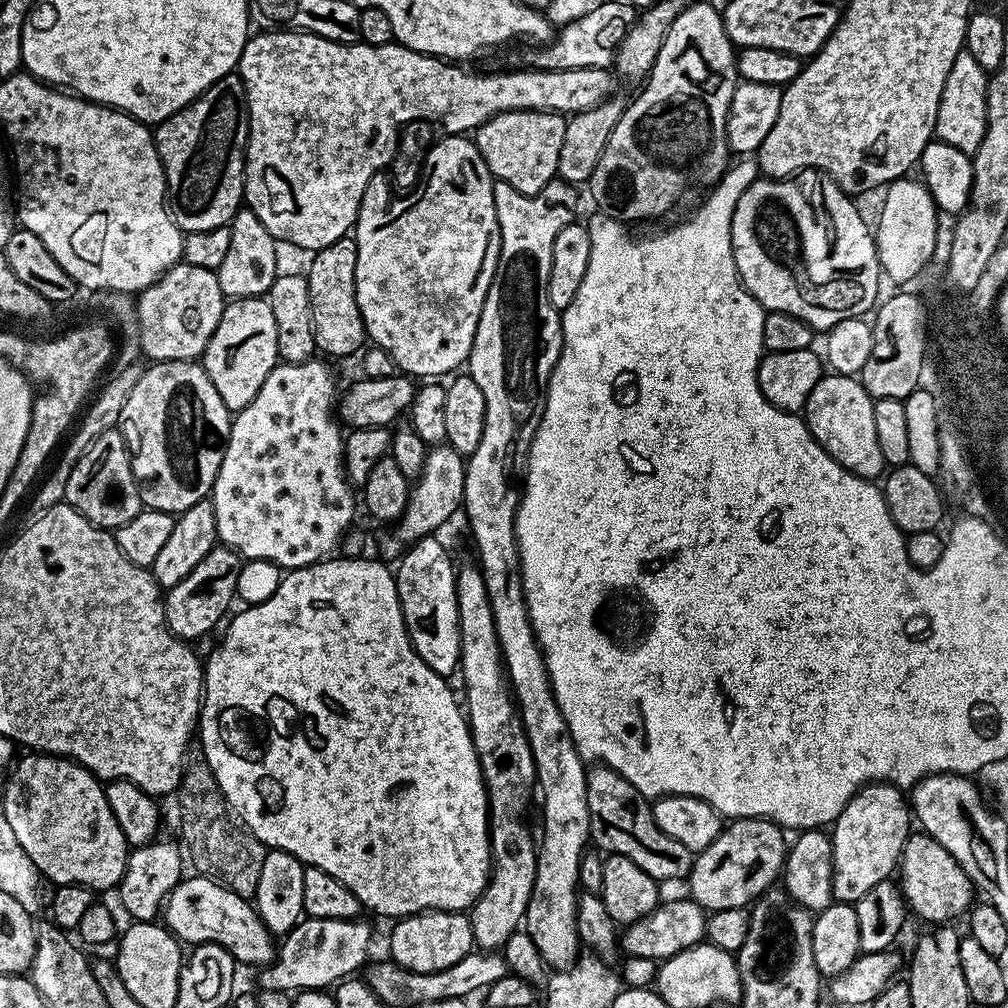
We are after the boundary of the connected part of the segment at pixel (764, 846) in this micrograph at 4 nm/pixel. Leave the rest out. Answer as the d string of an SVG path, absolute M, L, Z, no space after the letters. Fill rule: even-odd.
M745 816L731 821L729 826L721 827L718 838L706 846L692 861L692 870L686 877L686 885L690 891L691 899L695 900L701 908L718 911L731 908L748 908L753 902L760 899L769 888L777 883L778 877L784 870L784 857L786 855L786 840L784 844L785 829L772 820L761 820L759 816Z

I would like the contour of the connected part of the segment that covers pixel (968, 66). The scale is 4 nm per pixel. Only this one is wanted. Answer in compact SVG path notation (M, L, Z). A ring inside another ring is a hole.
M962 50L946 74L946 86L942 86L942 98L938 102L935 139L954 146L960 152L975 154L988 126L989 73L978 66L974 54Z

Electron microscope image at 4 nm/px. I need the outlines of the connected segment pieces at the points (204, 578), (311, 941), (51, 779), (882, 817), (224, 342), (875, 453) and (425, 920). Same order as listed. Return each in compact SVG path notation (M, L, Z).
M217 546L178 582L178 586L167 589L164 596L164 617L168 628L181 640L196 642L199 636L204 636L220 619L223 621L229 615L228 607L237 599L236 587L242 558L233 548Z
M304 918L294 925L292 931L279 941L278 958L271 964L261 967L259 987L266 991L280 991L295 994L305 990L328 990L349 979L353 974L365 967L369 959L368 947L372 944L372 928L364 918L355 920L335 920L334 918Z
M24 754L13 763L7 780L3 781L6 822L14 829L14 835L22 845L22 850L30 854L41 877L53 884L85 884L87 888L115 889L120 883L124 867L128 861L130 845L125 840L118 822L108 805L108 793L105 785L71 758L61 758L51 754Z
M877 782L867 784L850 798L850 802L838 814L830 828L832 837L832 899L841 904L855 905L862 898L862 894L870 894L878 882L889 879L897 871L900 855L910 835L908 829L910 820L910 804L905 793L895 784Z
M251 296L245 300L229 299L224 306L224 313L218 322L218 330L210 338L202 357L202 367L214 390L218 390L218 398L228 408L229 413L235 414L242 411L262 390L262 382L266 382L268 375L276 369L280 360L278 354L278 326L274 326L274 314L270 311L267 299Z
M821 376L818 386L810 390L810 398L804 403L802 419L834 462L864 480L875 481L885 475L886 465L882 449L878 447L878 433L874 430L874 401L856 376Z
M425 910L415 912L413 916L397 919L392 928L392 937L388 940L390 959L401 964L406 970L415 972L437 972L454 966L458 958L473 951L472 922L464 912L438 912Z

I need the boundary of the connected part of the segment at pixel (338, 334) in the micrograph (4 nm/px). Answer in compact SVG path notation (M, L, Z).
M351 235L330 242L330 246L315 249L306 275L310 286L310 314L317 349L325 357L352 356L366 344L366 333L362 322L362 310L358 310L356 297L356 267L358 266L358 246Z

